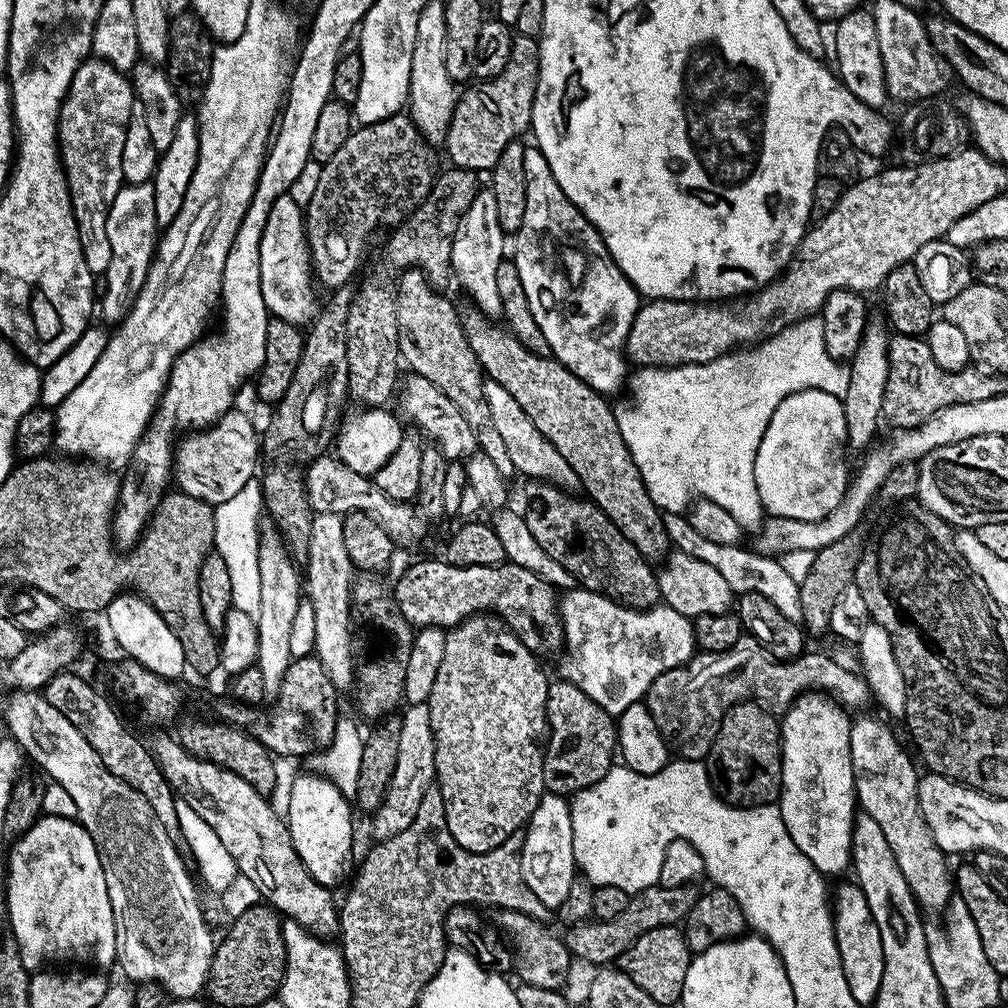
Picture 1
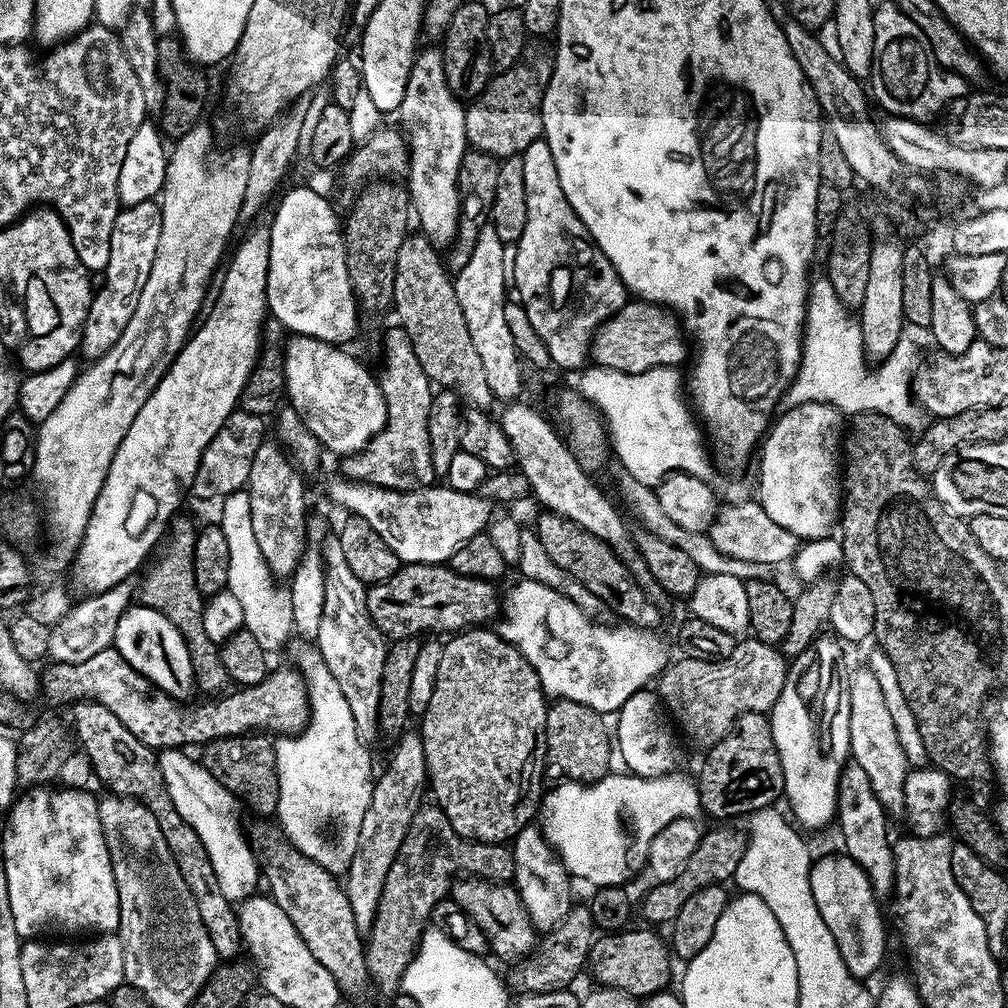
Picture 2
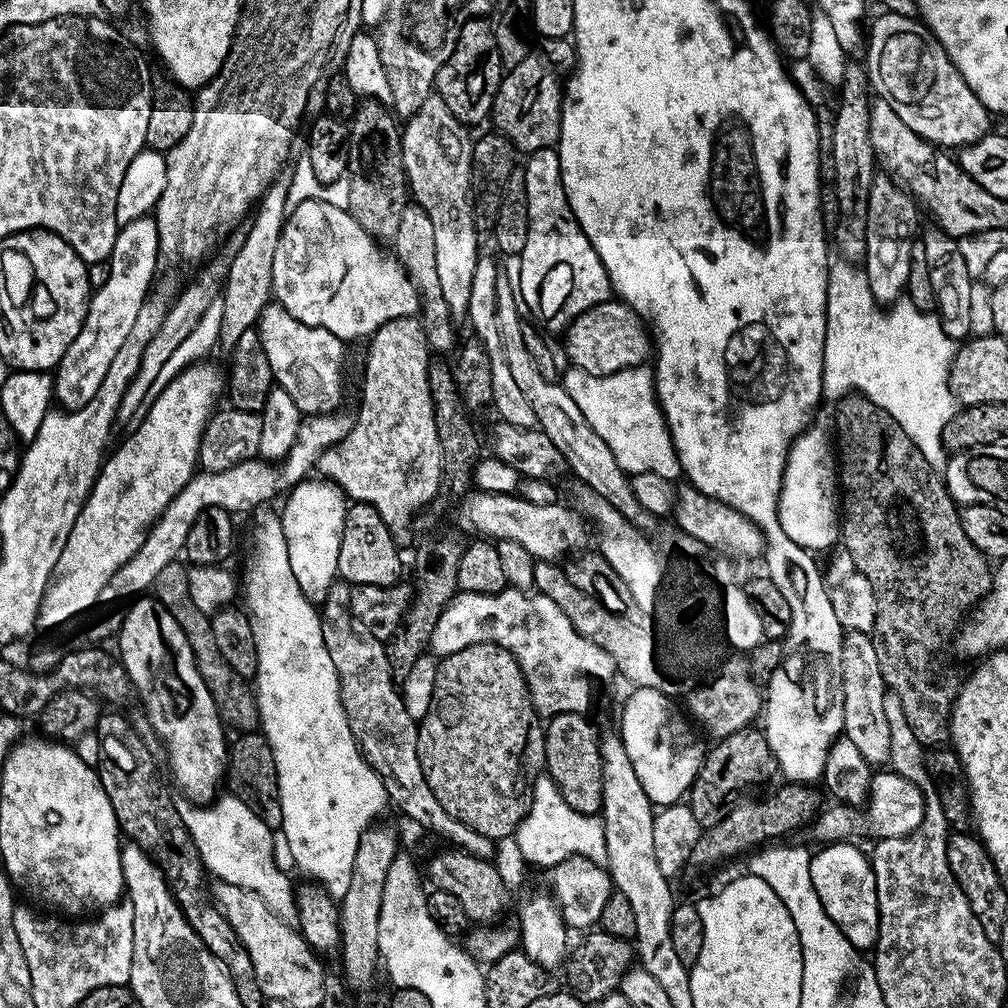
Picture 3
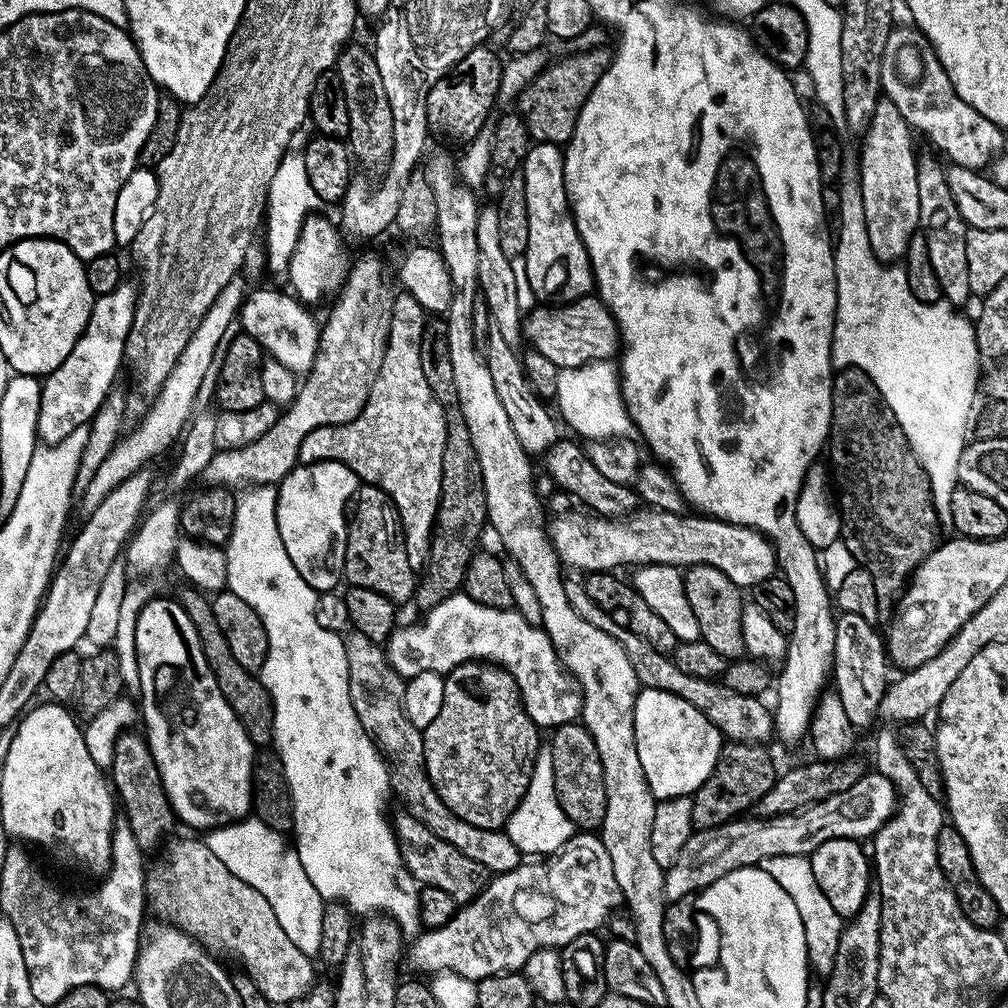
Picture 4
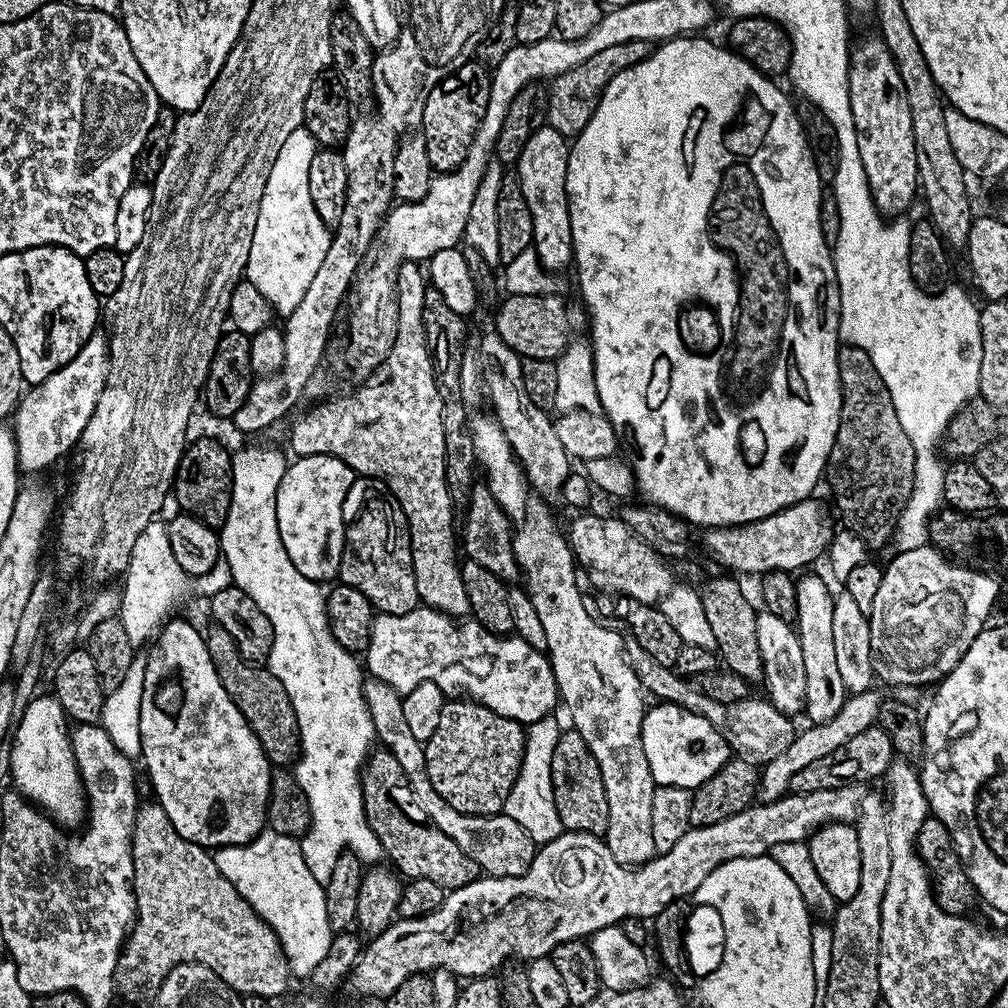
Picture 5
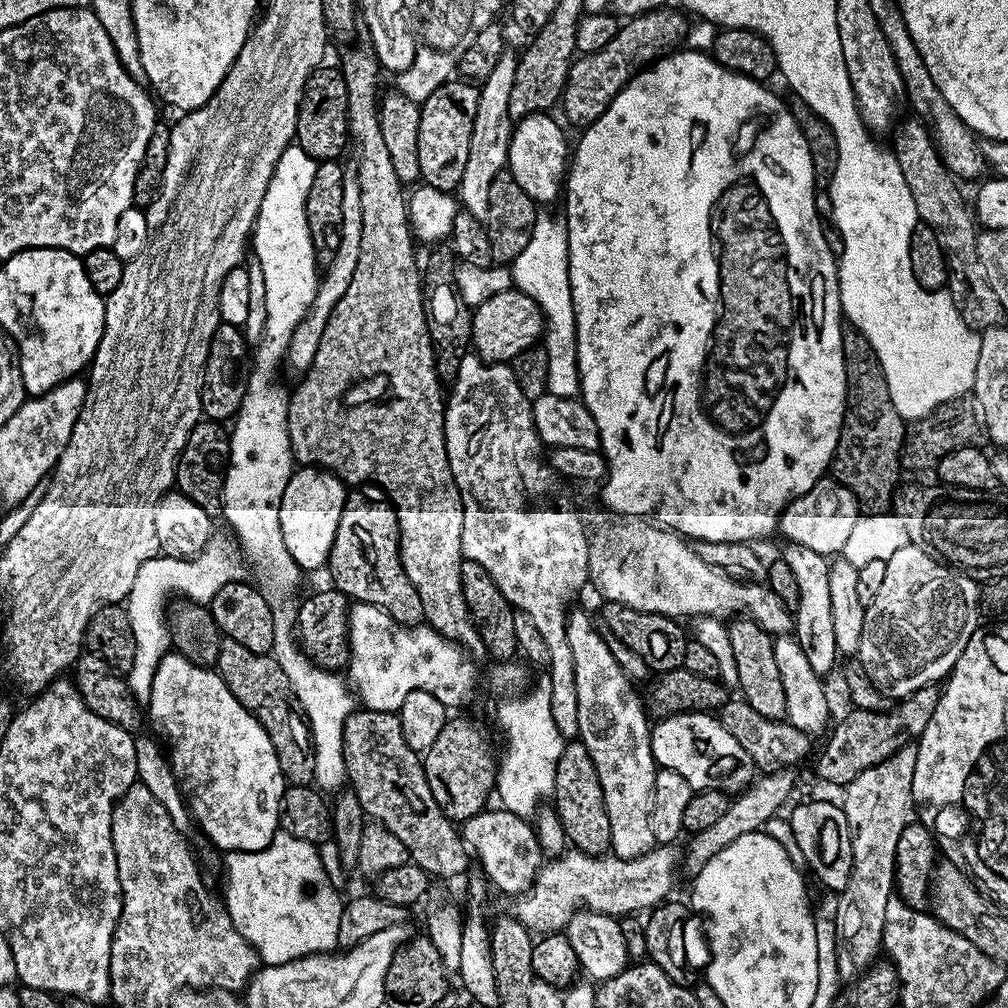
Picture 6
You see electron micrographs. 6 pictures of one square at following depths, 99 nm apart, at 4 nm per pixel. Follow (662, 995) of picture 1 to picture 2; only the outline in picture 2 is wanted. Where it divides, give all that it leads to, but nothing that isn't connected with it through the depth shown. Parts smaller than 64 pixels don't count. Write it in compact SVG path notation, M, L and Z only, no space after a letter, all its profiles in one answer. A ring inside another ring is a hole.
M648 926L643 927L604 934L593 943L588 964L597 985L617 988L618 991L627 992L637 998L647 998L655 992L665 991L671 985L668 983L672 980L674 956L670 951L669 941L665 937L663 940L656 933L659 931Z

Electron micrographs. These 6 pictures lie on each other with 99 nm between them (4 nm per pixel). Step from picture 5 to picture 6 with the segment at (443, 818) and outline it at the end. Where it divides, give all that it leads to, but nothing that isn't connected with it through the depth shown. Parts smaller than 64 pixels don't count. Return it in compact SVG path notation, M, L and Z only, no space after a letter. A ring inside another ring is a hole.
M485 810L463 821L462 835L464 843L474 853L475 859L477 861L480 859L484 866L484 869L482 869L483 875L493 889L501 888L502 891L509 892L514 898L527 892L532 883L536 881L536 876L540 873L542 867L542 853L535 827L525 817L503 810L497 810L497 812Z

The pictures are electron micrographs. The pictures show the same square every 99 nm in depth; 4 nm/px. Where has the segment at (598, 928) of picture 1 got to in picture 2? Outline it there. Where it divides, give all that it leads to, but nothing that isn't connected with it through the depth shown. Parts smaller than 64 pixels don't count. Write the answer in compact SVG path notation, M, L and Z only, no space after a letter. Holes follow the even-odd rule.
M716 826L714 830L708 831L708 829L701 835L699 844L694 853L690 856L690 861L686 862L686 866L682 872L678 874L678 877L672 880L664 880L651 885L652 888L647 892L642 902L642 914L647 919L647 923L654 926L660 926L656 924L670 924L674 918L678 916L683 904L688 898L693 897L698 890L711 888L715 886L723 885L724 880L733 879L736 875L738 868L738 862L742 860L743 854L745 854L745 846L747 844L747 833L743 829L736 828L724 828L728 826Z

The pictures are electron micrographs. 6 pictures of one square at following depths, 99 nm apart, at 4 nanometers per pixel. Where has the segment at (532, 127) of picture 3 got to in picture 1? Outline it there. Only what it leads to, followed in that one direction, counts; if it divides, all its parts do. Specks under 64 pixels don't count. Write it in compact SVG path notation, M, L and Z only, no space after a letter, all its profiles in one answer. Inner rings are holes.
M516 34L512 38L510 62L506 62L506 70L476 86L480 88L468 88L465 92L463 89L459 93L442 145L455 167L469 168L477 174L487 173L498 162L498 154L531 129L539 69L540 46L537 37Z

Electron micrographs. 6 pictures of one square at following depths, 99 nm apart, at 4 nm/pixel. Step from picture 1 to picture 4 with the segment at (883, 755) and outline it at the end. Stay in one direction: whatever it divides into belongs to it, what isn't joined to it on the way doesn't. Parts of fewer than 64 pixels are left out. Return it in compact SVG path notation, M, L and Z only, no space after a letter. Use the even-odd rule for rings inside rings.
M840 612L836 616L831 679L834 681L834 690L839 694L842 706L846 709L846 718L857 730L863 730L872 719L877 719L880 703L890 683L886 640L881 633L880 636L876 633L876 627L873 621L858 614Z

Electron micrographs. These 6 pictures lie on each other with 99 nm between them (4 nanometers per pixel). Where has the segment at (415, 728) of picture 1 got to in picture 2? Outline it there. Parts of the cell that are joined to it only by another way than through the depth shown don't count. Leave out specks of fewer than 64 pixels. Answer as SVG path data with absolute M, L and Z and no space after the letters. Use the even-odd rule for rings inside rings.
M408 730L395 741L396 749L388 760L388 769L375 777L370 806L362 818L362 830L356 835L354 858L350 862L342 883L344 893L350 898L350 910L354 910L354 922L361 930L368 930L378 912L379 899L390 871L391 863L402 846L410 822L418 813L429 787L426 770L426 750L422 746L419 731Z

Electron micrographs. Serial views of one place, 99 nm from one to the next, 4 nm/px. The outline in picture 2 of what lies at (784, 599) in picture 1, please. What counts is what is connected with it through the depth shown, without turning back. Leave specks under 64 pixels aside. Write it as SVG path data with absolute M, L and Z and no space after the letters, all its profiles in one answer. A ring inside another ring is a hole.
M621 475L620 492L624 495L624 500L628 503L630 511L636 515L636 524L645 528L650 534L658 534L658 538L662 538L665 542L670 542L670 546L678 546L678 550L682 550L687 556L694 561L694 566L698 566L701 573L714 574L730 574L742 581L759 580L762 576L761 565L754 562L742 562L738 558L730 558L726 554L722 554L718 550L718 546L714 546L714 542L702 532L691 532L682 526L676 525L670 517L662 510L662 504L658 502L658 494L655 487L638 482L633 476Z

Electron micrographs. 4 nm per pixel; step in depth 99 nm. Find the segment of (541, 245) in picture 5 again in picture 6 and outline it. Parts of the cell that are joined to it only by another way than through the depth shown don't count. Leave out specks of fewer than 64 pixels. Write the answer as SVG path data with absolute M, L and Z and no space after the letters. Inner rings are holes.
M535 112L515 121L508 147L507 171L512 173L514 182L540 206L561 199L562 185L570 167L570 140L568 144L560 129L561 121L557 120L548 112Z

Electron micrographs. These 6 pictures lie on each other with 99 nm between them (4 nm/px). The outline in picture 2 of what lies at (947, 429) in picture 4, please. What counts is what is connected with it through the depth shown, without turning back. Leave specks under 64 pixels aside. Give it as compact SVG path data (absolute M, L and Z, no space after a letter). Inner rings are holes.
M827 278L813 279L804 313L800 369L796 371L796 379L788 386L787 399L790 398L792 404L832 404L841 414L876 412L880 416L890 417L895 424L912 430L916 424L918 408L910 399L910 377L914 367L912 368L912 352L907 348L907 343L897 345L888 359L877 367L880 369L873 376L868 376L864 364L866 365L866 357L859 319L846 311Z

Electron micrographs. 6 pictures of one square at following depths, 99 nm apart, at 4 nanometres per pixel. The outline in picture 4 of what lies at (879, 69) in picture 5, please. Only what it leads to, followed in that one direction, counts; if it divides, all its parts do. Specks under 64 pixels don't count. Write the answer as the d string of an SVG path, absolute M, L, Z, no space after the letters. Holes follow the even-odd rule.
M881 98L874 106L874 114L867 128L862 133L864 145L860 148L860 172L858 179L862 190L862 210L866 218L866 234L870 238L870 246L879 260L885 262L900 262L908 255L908 239L920 227L918 218L918 170L917 152L912 150L913 129L908 127L906 118L898 112L898 106L887 98Z

